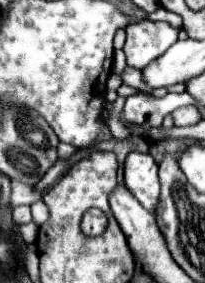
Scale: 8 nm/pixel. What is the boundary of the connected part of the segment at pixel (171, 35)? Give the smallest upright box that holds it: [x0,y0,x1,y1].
[125,21,177,69]

